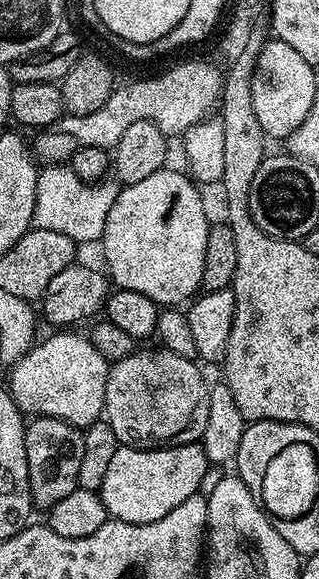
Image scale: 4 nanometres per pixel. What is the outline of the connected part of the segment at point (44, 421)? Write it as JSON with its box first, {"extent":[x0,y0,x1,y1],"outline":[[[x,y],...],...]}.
{"extent":[24,417,84,511],"outline":[[[34,417],[31,422],[26,425],[26,434],[24,435],[24,451],[28,455],[30,499],[37,508],[39,505],[42,511],[49,511],[56,503],[60,503],[60,499],[64,499],[64,495],[72,495],[72,491],[78,488],[80,462],[84,456],[83,430],[79,426],[69,425],[67,421],[51,417]]]}

